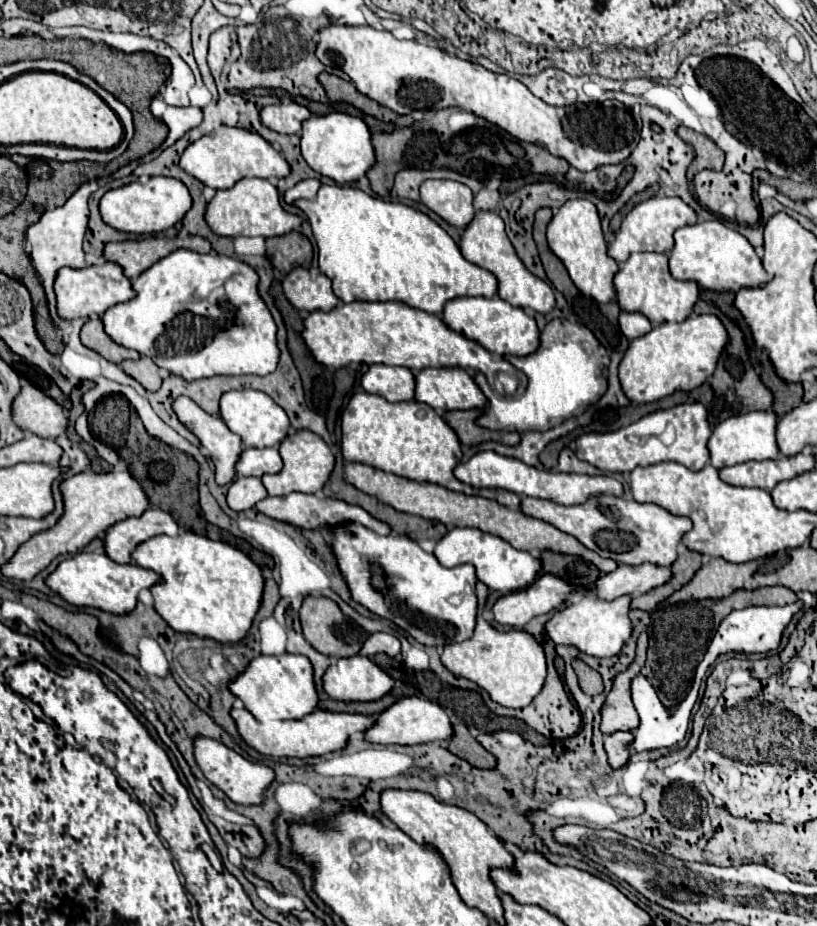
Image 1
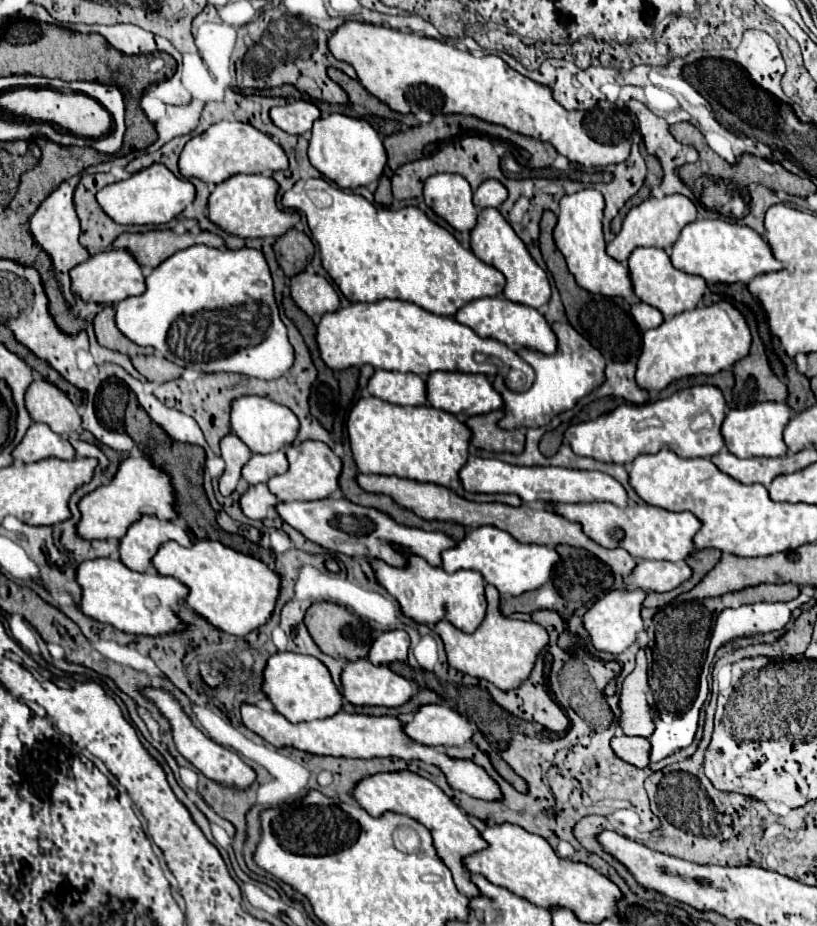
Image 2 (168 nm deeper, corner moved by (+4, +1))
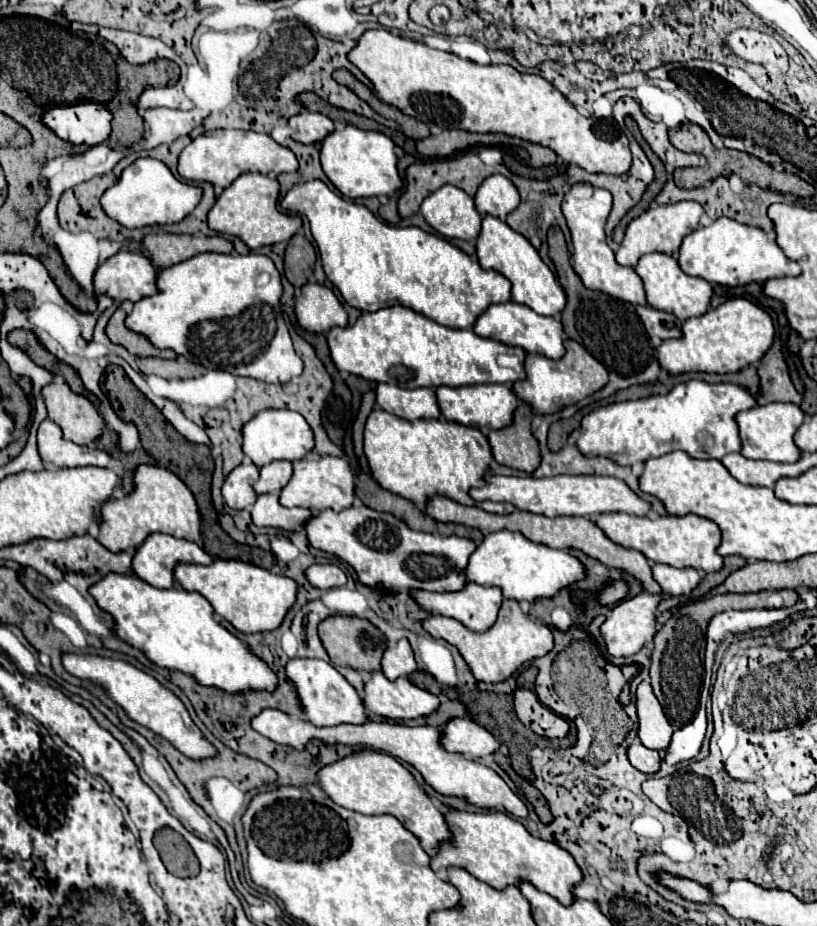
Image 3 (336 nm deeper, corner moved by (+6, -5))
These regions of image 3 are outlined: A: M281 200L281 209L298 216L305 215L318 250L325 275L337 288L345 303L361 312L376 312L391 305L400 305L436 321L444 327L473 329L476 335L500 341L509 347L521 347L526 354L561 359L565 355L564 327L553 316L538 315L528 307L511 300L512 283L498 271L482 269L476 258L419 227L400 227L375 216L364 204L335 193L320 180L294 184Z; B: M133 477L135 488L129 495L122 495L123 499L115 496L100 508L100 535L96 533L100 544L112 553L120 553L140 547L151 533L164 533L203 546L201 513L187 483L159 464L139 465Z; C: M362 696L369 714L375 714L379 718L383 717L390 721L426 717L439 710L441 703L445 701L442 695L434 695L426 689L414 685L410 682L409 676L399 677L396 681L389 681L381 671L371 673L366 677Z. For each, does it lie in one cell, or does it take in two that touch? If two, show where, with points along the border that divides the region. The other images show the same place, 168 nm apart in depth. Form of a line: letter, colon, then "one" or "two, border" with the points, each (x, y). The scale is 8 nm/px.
A: two, border (511, 300), (492, 304), (475, 321), (473, 328)
B: one
C: one

